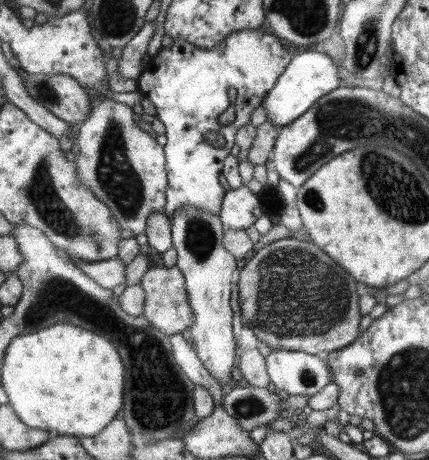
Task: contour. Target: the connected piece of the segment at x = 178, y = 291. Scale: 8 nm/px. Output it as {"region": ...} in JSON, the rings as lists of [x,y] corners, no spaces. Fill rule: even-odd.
{"region":[[[159,262],[153,263],[152,267],[143,274],[139,284],[145,291],[143,316],[152,327],[163,332],[167,337],[190,329],[190,325],[193,324],[193,313],[191,313],[191,307],[187,301],[183,273],[177,267],[166,268]]]}

